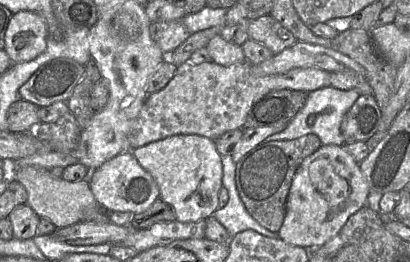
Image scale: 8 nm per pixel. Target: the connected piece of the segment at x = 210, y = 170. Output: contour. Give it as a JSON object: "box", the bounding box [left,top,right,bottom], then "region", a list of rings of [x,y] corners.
{"box":[130,135,223,222],"region":[[[174,135],[130,151],[155,180],[163,201],[173,209],[179,222],[197,222],[218,209],[223,166],[215,141],[200,135]]]}

